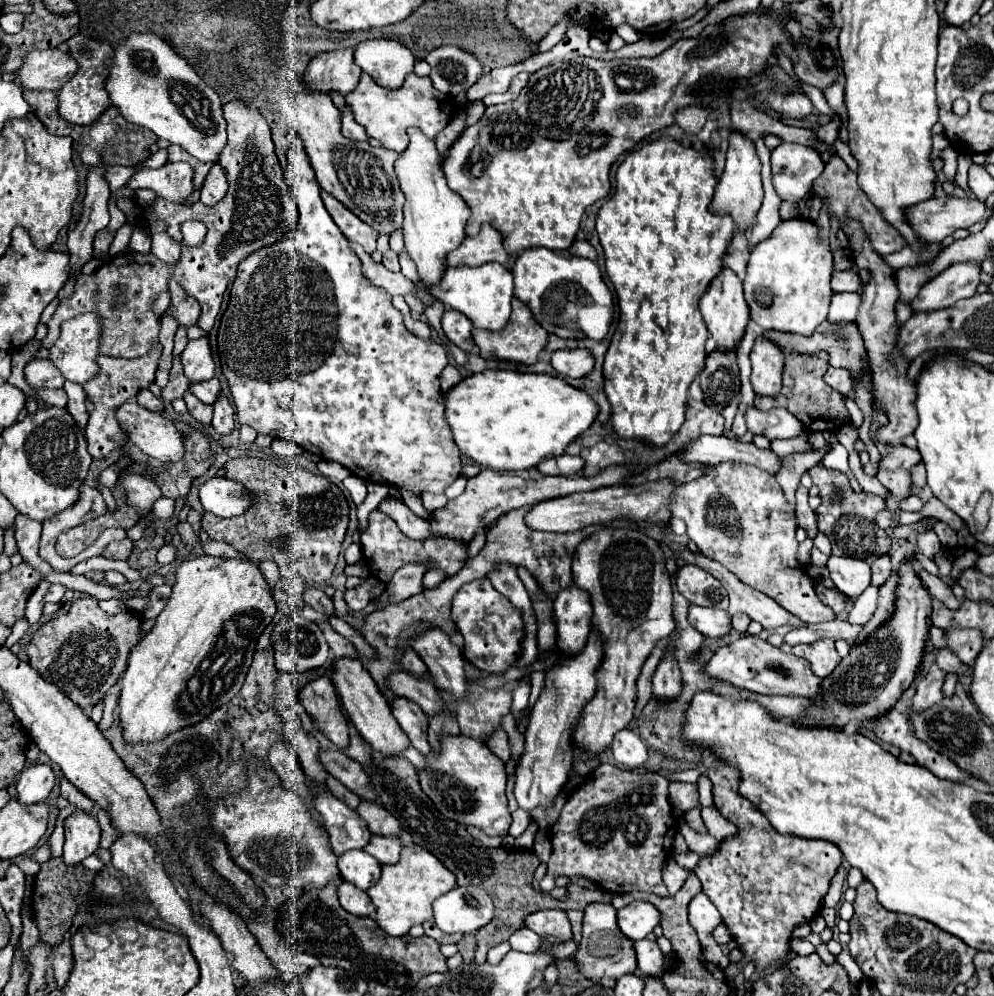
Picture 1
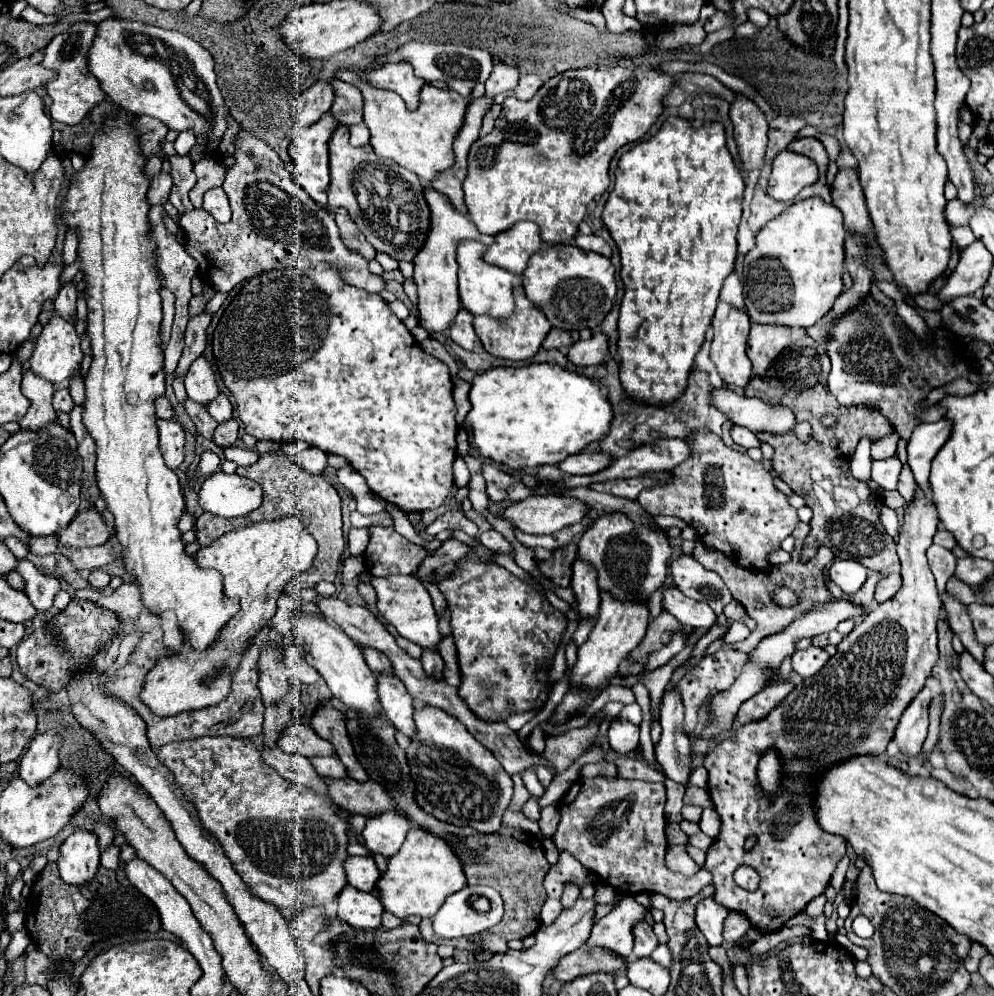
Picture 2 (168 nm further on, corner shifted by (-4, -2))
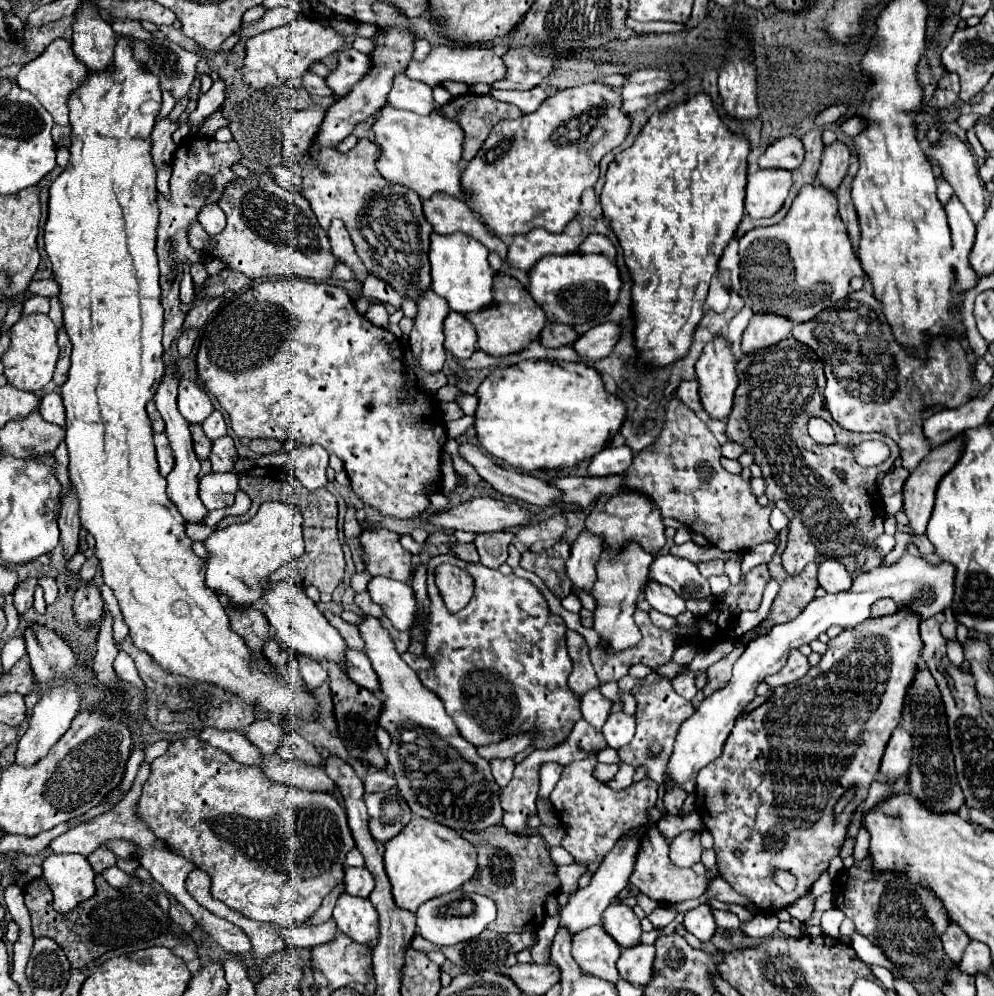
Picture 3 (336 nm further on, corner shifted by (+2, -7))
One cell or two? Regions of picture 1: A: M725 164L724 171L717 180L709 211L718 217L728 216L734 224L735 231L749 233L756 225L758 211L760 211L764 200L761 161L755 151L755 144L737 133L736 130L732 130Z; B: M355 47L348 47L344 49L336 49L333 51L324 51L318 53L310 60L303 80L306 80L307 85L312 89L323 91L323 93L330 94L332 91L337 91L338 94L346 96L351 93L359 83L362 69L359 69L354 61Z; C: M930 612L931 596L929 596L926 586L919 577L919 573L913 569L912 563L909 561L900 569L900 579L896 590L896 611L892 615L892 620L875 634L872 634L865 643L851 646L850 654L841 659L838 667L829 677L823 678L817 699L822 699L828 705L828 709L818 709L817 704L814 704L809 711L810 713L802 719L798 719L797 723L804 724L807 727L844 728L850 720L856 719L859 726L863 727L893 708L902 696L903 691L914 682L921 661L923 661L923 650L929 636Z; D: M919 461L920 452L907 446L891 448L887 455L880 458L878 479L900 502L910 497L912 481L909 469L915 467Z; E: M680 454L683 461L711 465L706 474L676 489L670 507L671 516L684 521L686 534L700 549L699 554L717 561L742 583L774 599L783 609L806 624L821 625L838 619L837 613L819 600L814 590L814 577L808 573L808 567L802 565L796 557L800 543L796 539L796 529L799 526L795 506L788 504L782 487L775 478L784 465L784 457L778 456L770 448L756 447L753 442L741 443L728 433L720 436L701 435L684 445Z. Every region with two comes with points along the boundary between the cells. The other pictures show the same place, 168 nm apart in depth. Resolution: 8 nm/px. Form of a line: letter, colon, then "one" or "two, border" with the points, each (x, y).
A: one
B: one
C: one
D: two, border (908, 471), (904, 469), (883, 469), (878, 473)
E: two, border (711, 465), (726, 460), (739, 461), (758, 466), (766, 470), (774, 478)

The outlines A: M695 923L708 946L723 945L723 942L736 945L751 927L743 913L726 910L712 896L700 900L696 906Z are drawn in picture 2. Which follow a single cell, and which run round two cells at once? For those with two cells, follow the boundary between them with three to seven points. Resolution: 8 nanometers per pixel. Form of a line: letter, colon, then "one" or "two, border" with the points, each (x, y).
A: two, border (729, 911), (723, 922), (723, 941)

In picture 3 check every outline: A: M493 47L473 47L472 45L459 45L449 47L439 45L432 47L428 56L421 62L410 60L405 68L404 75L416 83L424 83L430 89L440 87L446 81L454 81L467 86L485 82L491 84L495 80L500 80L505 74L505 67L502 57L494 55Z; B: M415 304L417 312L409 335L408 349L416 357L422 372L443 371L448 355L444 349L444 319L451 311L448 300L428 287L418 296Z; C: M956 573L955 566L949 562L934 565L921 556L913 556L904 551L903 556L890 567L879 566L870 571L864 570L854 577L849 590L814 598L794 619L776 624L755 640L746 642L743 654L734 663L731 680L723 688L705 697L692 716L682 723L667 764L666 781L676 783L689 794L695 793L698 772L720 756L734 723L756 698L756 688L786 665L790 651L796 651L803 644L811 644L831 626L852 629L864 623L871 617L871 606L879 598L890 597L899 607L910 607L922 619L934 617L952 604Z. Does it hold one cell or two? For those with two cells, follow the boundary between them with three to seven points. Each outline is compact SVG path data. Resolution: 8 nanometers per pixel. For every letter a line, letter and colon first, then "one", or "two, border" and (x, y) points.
A: one
B: one
C: one

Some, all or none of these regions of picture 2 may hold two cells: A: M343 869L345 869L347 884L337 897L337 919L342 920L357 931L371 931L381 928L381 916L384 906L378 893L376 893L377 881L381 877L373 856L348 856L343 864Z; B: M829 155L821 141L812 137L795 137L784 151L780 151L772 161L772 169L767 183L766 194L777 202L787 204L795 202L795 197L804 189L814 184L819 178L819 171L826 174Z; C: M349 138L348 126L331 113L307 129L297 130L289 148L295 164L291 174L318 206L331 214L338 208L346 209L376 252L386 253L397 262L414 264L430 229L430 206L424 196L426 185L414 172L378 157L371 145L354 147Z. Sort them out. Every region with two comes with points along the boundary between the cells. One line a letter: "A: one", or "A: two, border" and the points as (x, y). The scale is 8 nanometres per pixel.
A: two, border (347, 884), (363, 891), (375, 892)
B: two, border (787, 148), (806, 155), (818, 168)
C: two, border (341, 125), (332, 133), (328, 144), (330, 179), (326, 188), (325, 207)

